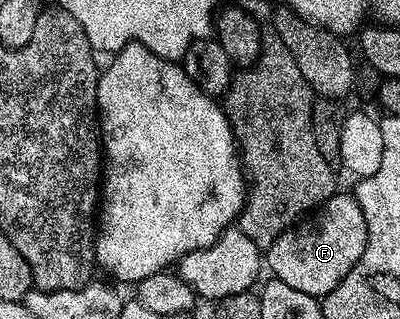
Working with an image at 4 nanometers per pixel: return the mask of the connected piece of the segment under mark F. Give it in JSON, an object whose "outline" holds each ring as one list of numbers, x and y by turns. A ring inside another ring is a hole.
{"outline":[[338,192,310,217,283,232,266,250,264,260,275,279,304,294,323,298,357,264,367,241,365,215,355,195]]}

